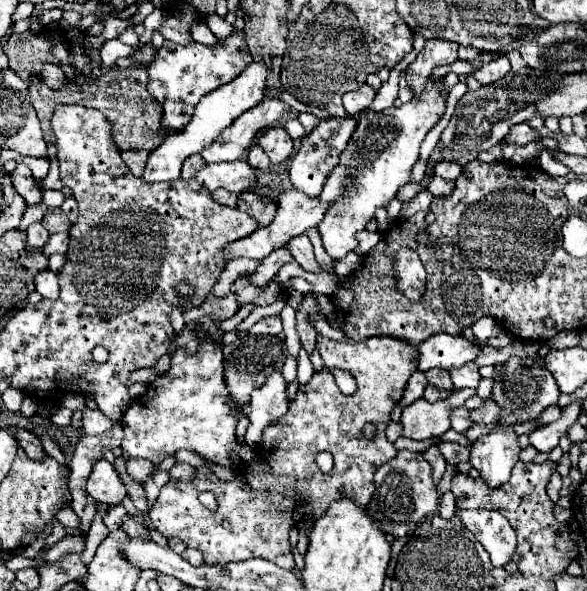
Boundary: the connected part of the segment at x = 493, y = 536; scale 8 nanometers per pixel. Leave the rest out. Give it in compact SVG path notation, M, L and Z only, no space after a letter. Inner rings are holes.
M486 509L458 512L464 526L472 530L478 542L490 552L494 566L504 566L510 562L516 550L516 532L498 511Z

